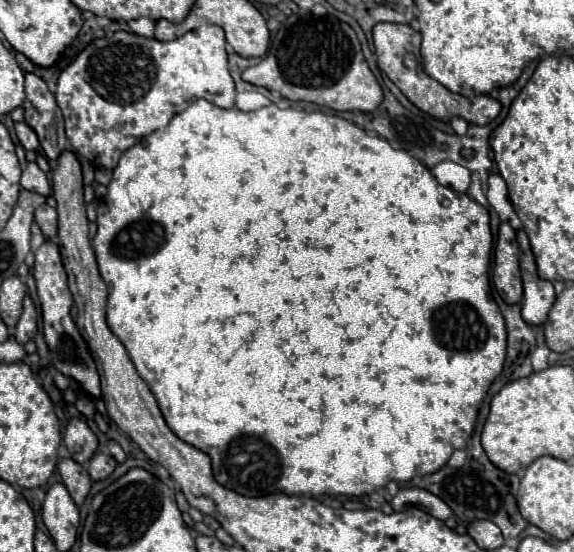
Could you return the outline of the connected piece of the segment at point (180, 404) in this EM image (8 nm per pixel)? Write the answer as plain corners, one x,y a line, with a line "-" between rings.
246,91
236,95
236,107
232,109
220,109
206,99
196,99
188,105
182,113
174,115
170,125
164,129
154,131
152,135
144,137
140,143
124,151
120,157
112,181
108,183
108,193
102,199
97,209
96,223
98,233
92,241
96,261
100,267
100,275
108,287
108,327
112,333
122,341
126,347
138,375
148,383
152,395
158,401
158,407
164,415
166,425
176,433
184,443
204,451
212,459
214,479
246,497
264,497
272,493
286,493
286,495
366,495
380,487
386,487
390,481
410,481
416,475
428,475
442,469
450,455
456,449
466,449
466,441
470,439
476,417
478,417
478,405
484,399
490,383
500,375
504,357
506,357
506,323
500,313
498,303
492,297
490,289
491,253
494,238
490,229
490,217
488,211
478,205
474,199
470,199
466,193
456,193
450,187
444,187
436,181
436,177
430,173
426,165
422,165
418,159
410,157
402,149
394,149
386,139
378,135
368,135
364,129
356,127
354,123
342,119
333,110
310,102
290,101
288,99
274,103
262,93

